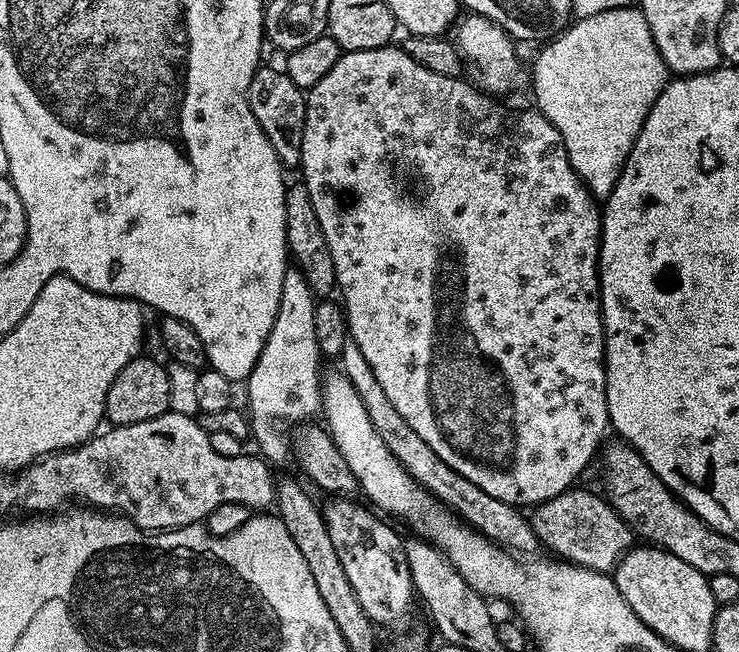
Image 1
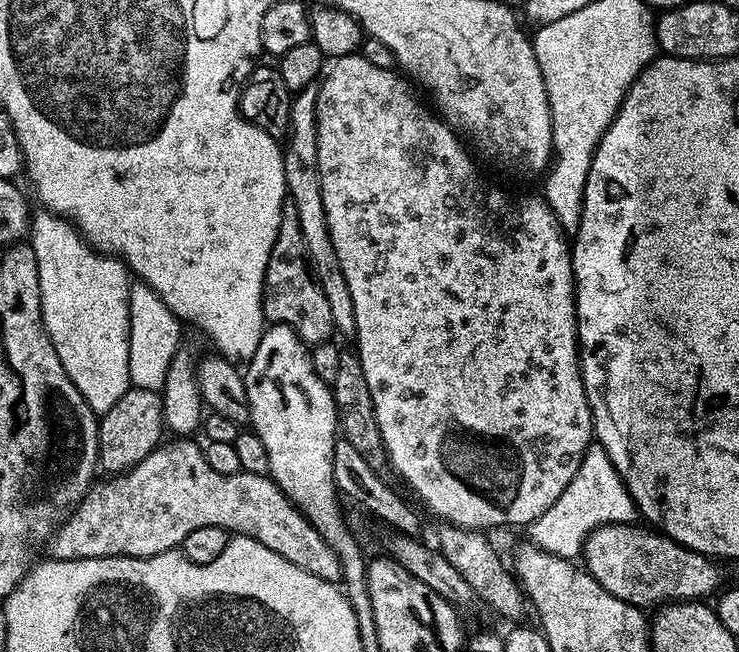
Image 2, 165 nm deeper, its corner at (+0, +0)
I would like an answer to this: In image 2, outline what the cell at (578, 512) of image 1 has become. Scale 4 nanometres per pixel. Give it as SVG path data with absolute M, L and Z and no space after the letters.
M639 523L607 524L588 535L584 543L583 559L588 559L586 570L610 594L622 598L622 602L630 602L637 606L644 604L663 605L665 602L700 602L711 597L721 587L720 572L715 568L713 561L695 548L684 548L679 542L653 530L651 527L639 528Z

